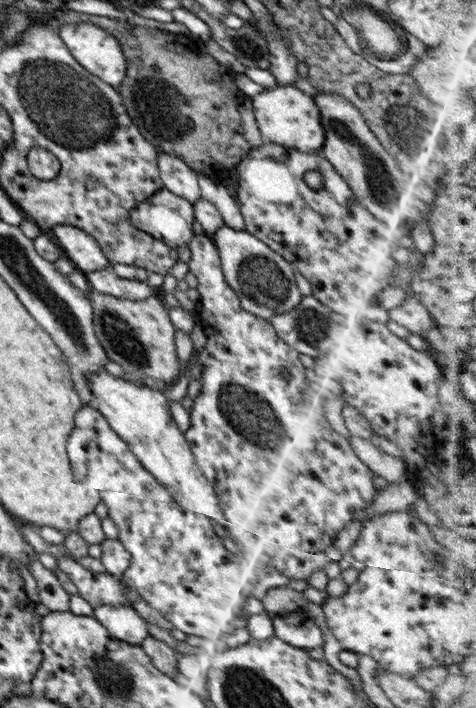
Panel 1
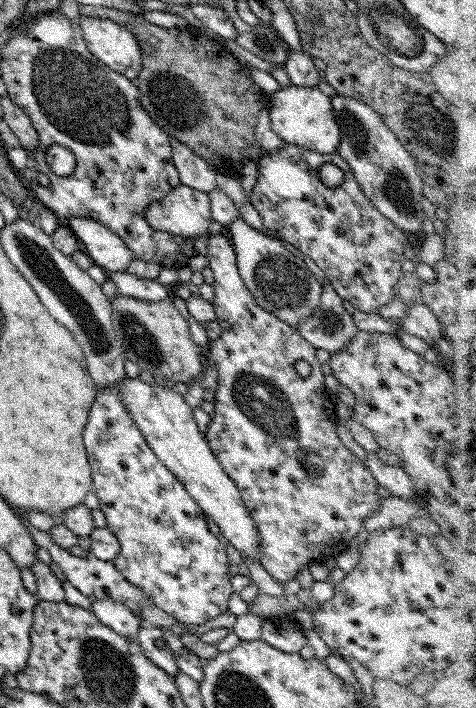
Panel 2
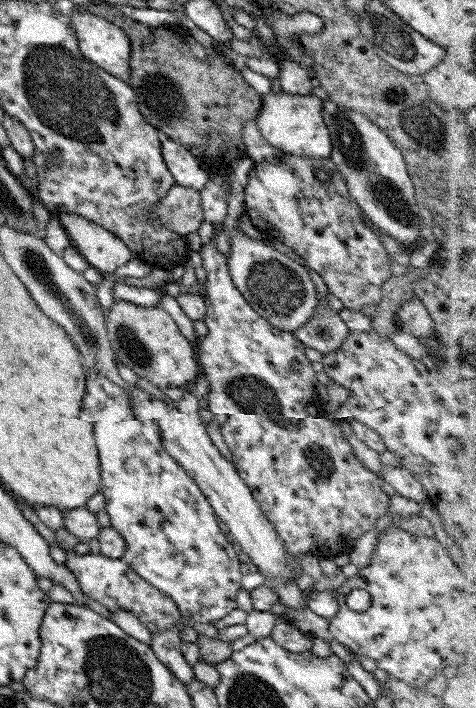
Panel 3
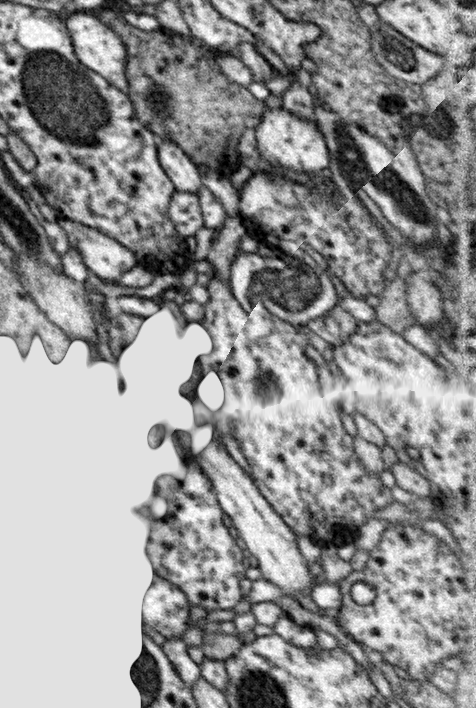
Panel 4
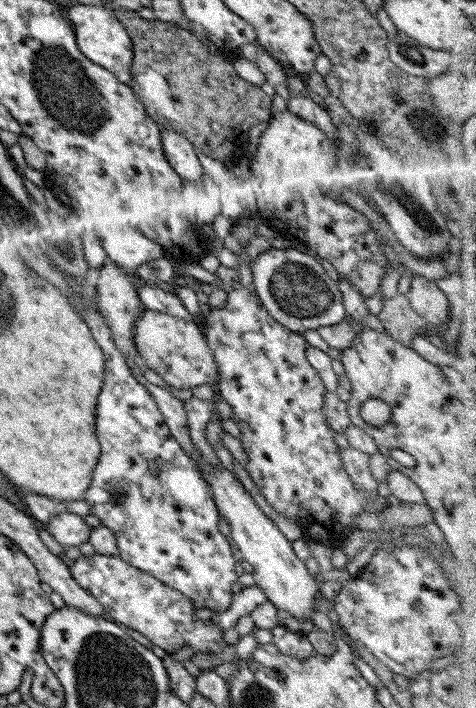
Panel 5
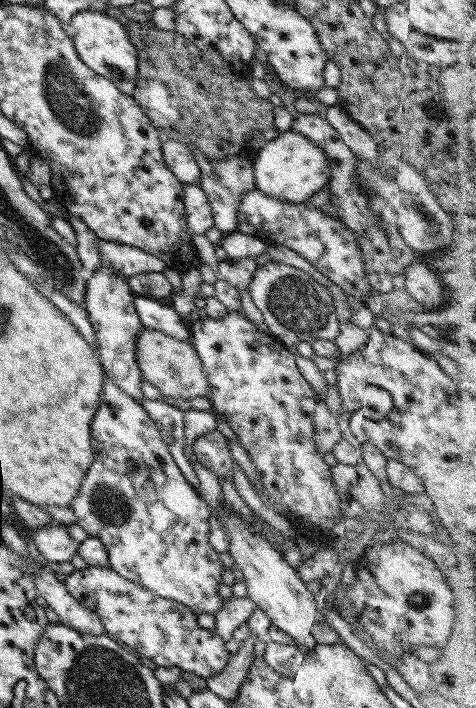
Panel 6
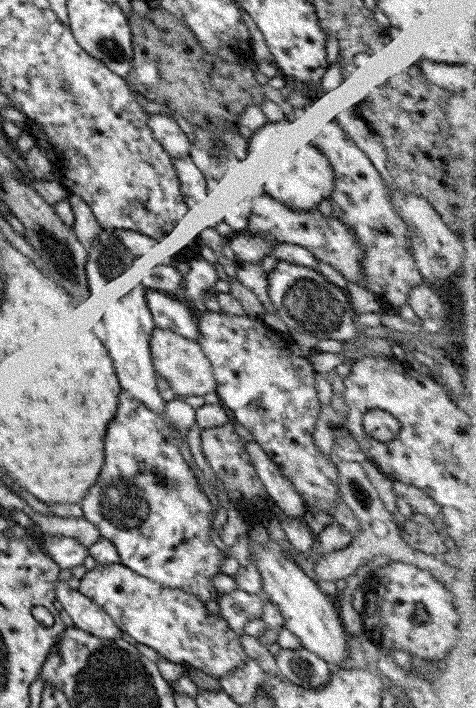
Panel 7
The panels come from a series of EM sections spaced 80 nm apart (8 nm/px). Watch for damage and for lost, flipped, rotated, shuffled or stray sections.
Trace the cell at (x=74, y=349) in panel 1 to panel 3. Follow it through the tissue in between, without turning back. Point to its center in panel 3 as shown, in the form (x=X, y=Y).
(x=64, y=294)

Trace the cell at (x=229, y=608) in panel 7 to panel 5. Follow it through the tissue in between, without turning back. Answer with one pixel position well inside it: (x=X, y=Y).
(x=250, y=598)

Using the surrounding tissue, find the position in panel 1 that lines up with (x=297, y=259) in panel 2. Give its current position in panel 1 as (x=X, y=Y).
(x=281, y=264)

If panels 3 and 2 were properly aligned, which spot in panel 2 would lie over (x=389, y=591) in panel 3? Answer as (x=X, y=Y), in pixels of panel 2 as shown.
(x=380, y=591)

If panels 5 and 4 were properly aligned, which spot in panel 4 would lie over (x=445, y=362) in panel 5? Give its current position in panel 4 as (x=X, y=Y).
(x=440, y=356)

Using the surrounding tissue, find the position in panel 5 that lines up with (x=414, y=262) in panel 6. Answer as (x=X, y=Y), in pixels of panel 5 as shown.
(x=418, y=272)

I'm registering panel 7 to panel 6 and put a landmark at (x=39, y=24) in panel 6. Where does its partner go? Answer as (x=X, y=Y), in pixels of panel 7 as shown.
(x=36, y=7)

